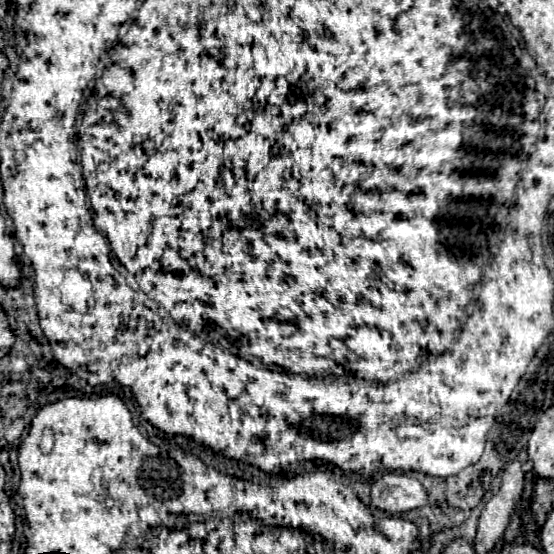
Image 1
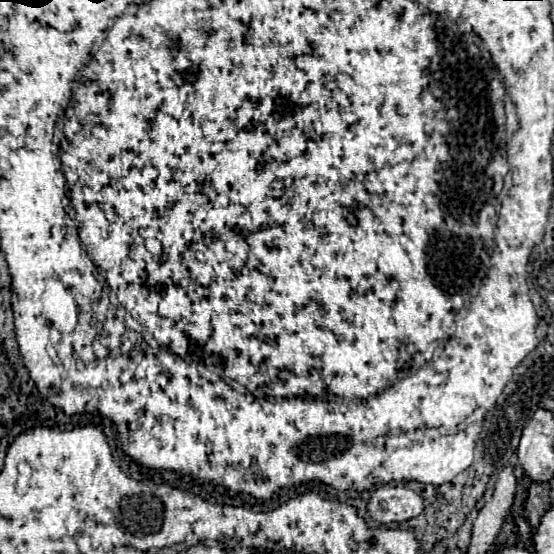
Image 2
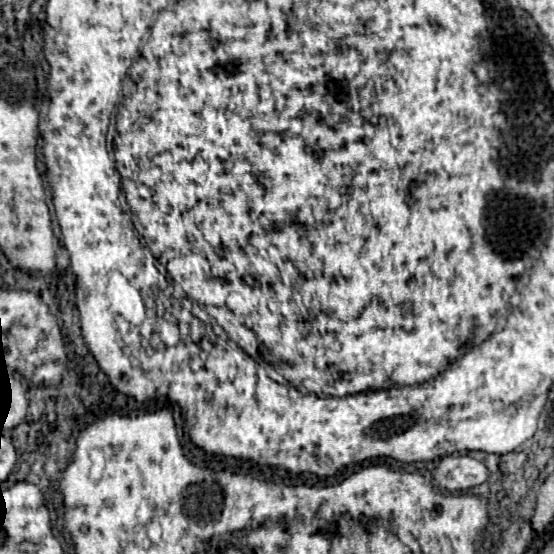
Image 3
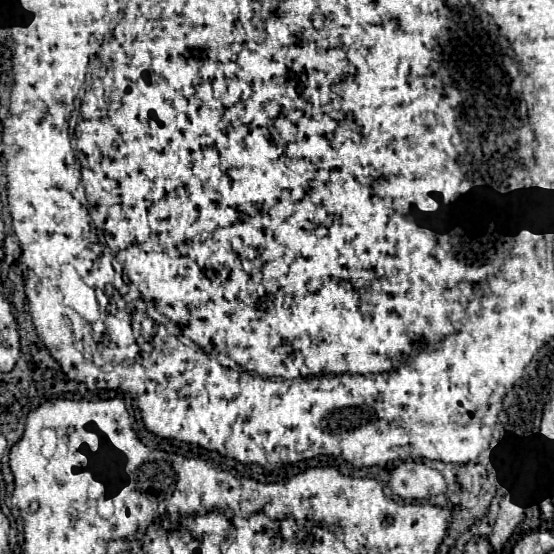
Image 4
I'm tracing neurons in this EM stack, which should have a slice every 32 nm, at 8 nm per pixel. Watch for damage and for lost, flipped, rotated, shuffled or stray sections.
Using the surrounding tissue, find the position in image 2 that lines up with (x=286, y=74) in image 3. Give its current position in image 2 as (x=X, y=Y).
(x=239, y=85)

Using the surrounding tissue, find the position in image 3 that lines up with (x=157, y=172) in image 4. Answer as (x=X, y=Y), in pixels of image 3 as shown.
(x=189, y=180)

